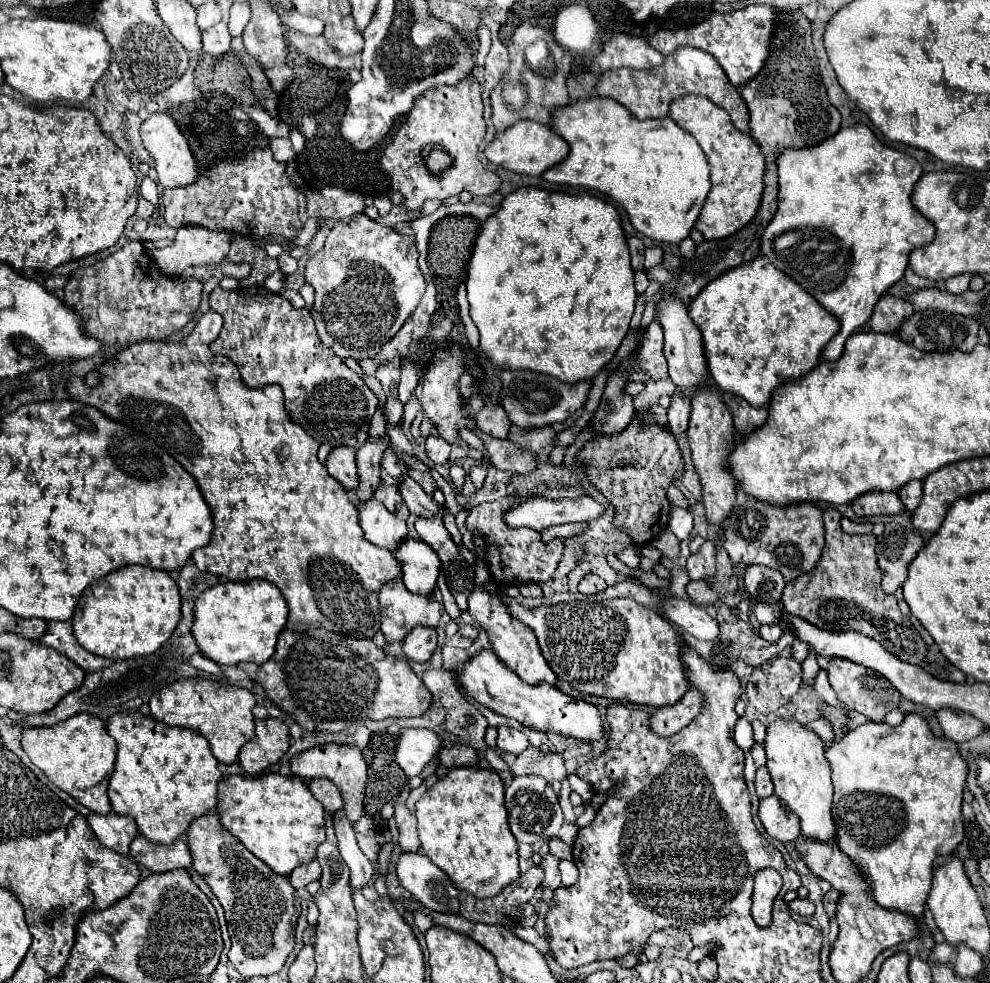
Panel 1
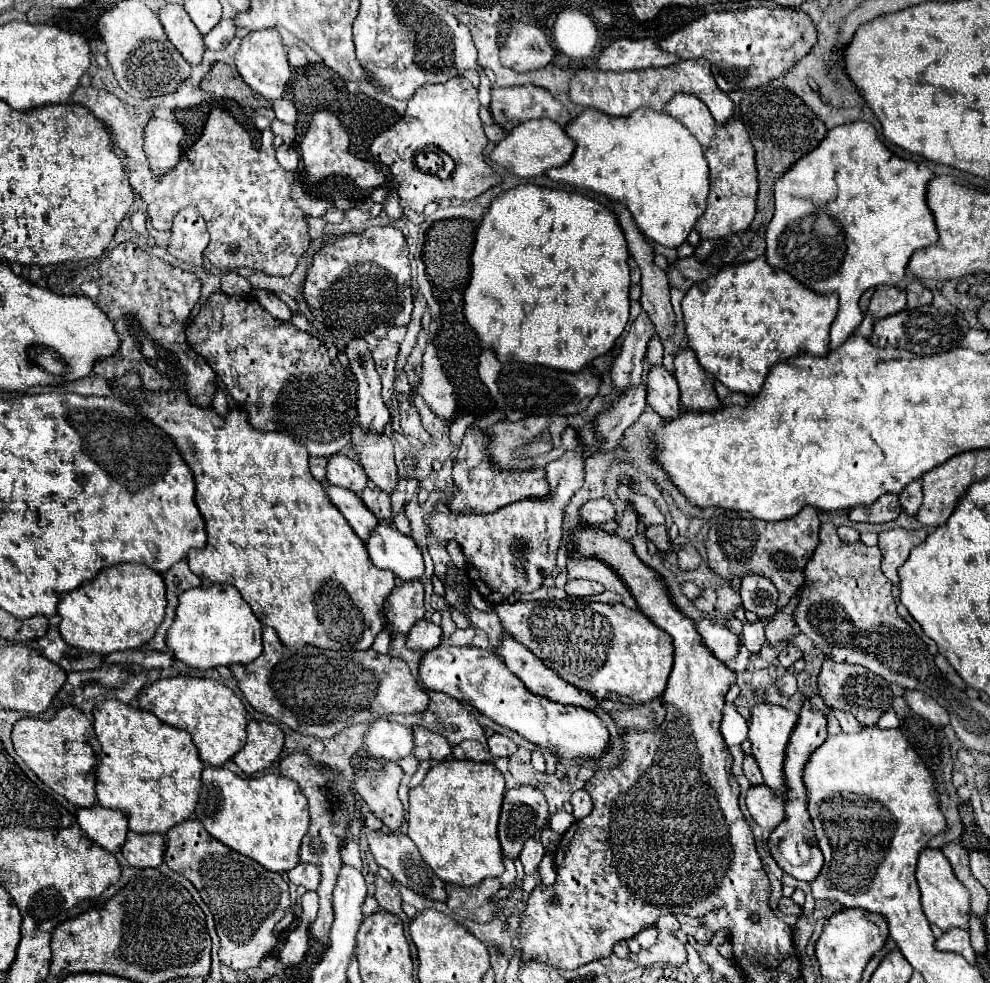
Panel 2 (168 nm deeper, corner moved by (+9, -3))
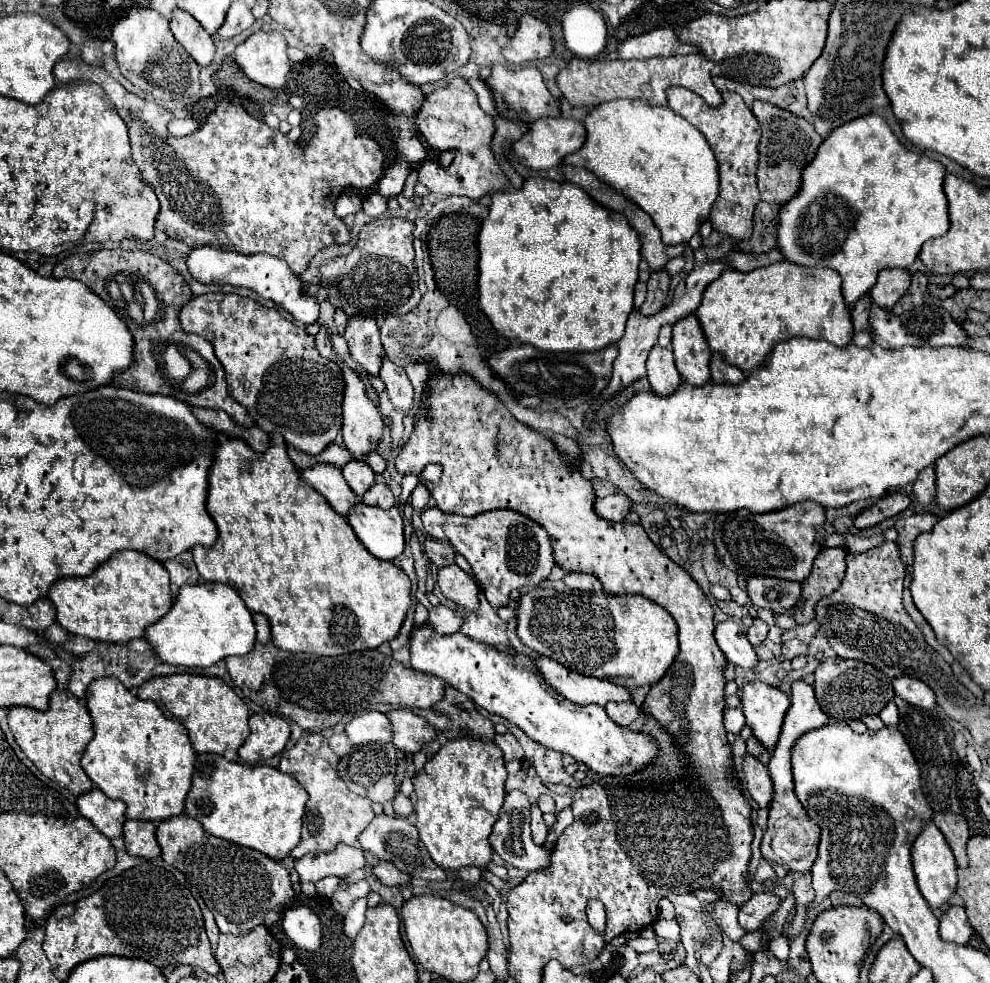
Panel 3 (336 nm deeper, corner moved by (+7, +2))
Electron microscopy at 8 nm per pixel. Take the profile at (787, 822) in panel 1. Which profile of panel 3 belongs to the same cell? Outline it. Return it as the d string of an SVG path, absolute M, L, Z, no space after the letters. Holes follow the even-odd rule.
M747 755L743 761L743 779L749 795L759 805L759 809L769 809L773 797L773 783L767 767L763 767L757 759L751 759Z

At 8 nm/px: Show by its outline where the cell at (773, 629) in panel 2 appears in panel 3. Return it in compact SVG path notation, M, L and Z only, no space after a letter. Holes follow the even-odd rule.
M823 549L811 569L811 575L801 583L801 599L791 609L791 617L797 625L807 625L815 619L815 603L831 595L845 575L845 551L843 549Z

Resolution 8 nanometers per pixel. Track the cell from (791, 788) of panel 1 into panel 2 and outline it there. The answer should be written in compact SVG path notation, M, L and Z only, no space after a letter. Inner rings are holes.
M755 704L751 706L751 720L749 720L749 740L753 744L753 756L763 772L763 780L769 788L785 792L785 778L783 778L783 758L785 758L785 746L789 742L791 730L797 724L797 714L781 708L781 706L773 706L773 704Z

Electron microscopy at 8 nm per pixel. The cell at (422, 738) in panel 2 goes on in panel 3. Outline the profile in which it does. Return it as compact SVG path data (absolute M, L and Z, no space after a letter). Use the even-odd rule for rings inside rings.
M409 709L391 711L387 713L387 717L393 723L393 743L401 751L417 753L423 747L423 743L437 739L435 727L423 717L411 713Z

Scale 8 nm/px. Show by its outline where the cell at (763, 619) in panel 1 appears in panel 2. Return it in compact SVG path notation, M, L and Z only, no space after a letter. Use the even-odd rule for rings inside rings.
M805 506L795 518L781 522L761 522L743 518L739 512L717 510L707 536L707 562L723 578L761 574L779 590L779 608L783 608L805 582L803 570L819 544L819 516L813 506Z

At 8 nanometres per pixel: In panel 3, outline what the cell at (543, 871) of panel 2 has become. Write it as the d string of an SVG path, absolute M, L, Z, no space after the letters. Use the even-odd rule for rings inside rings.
M515 789L511 793L507 793L505 797L505 805L501 809L499 821L493 825L493 833L489 837L491 847L497 855L501 855L501 859L513 867L525 869L529 873L537 873L537 871L545 871L549 867L551 850L545 850L544 847L537 847L531 839L531 831L529 831L529 811L531 811L531 803L529 797Z

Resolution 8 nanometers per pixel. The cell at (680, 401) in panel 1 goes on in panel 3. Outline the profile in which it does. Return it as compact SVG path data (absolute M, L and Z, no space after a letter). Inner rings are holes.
M655 345L647 359L647 379L657 395L673 395L681 385L681 375L675 367L673 351Z

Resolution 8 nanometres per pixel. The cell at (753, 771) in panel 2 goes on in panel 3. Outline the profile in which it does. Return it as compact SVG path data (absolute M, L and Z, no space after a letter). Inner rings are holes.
M749 737L747 739L747 755L751 755L751 757L755 757L755 759L759 759L765 767L767 767L767 763L769 763L769 753L767 753L767 749L763 749L763 745L755 739L755 737Z

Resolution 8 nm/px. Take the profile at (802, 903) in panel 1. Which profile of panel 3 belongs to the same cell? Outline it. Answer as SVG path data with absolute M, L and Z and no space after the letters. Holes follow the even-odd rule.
M755 893L741 909L739 909L739 925L753 933L763 927L763 923L779 909L781 897L775 893Z

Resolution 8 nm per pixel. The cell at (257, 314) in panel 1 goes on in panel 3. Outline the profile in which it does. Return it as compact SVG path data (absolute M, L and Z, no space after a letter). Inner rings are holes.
M207 293L193 297L181 309L179 321L185 333L205 337L213 345L215 355L227 375L229 395L247 409L249 417L259 429L265 433L279 431L293 449L311 457L325 451L325 447L337 439L343 427L343 373L335 361L319 355L315 337L309 335L303 327L283 317L277 309L269 309L251 297L241 297L235 293Z

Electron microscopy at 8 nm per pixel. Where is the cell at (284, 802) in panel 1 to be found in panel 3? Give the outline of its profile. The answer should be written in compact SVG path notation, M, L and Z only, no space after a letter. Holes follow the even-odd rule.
M217 753L197 755L193 787L185 801L185 813L219 839L255 849L275 861L283 861L299 843L307 791L291 775L269 765L239 765Z

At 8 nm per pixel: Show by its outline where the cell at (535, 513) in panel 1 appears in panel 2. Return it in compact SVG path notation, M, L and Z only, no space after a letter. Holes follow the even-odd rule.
M601 498L601 500L589 500L583 508L581 508L581 520L587 524L605 524L615 520L615 506Z

